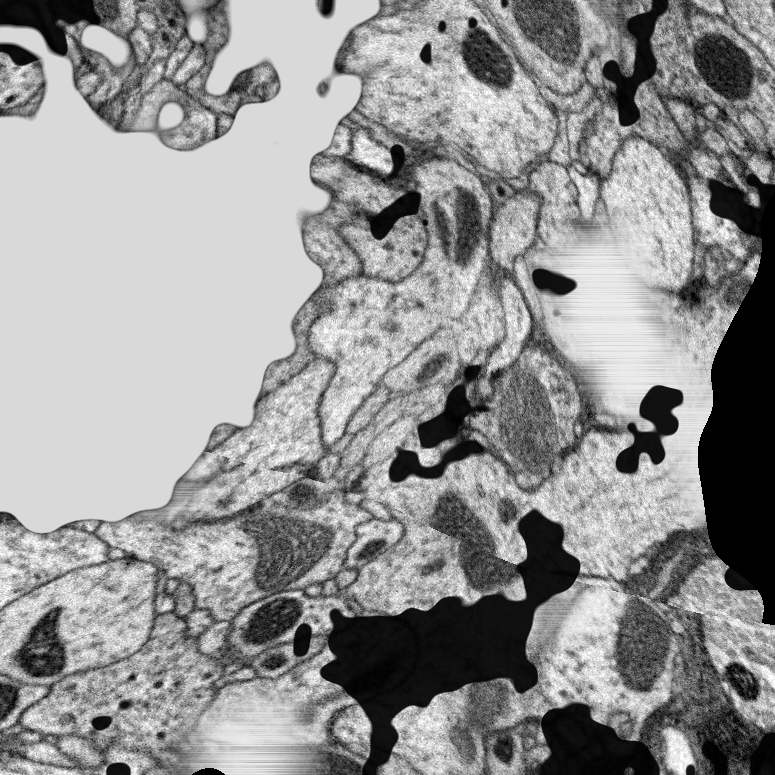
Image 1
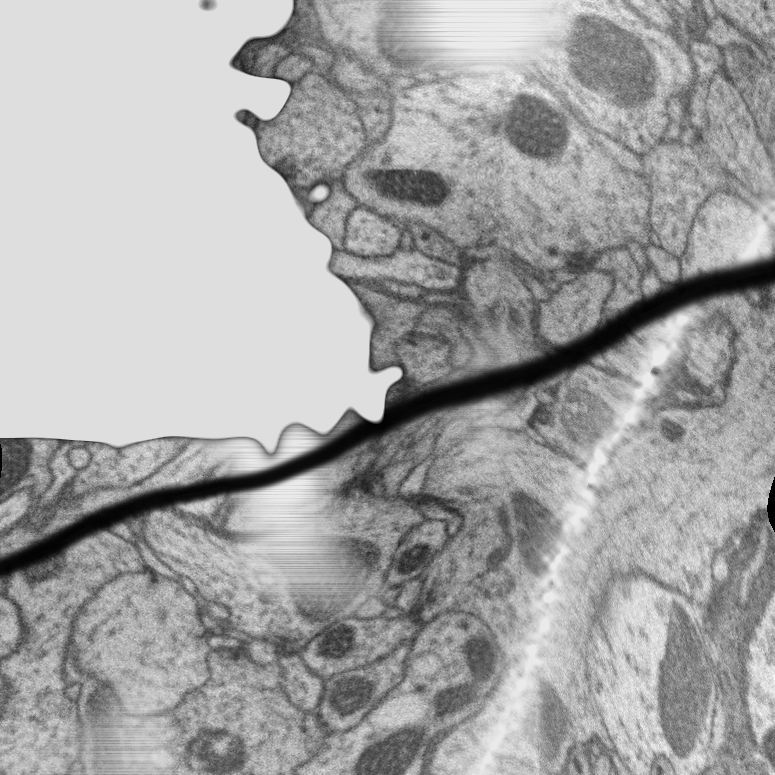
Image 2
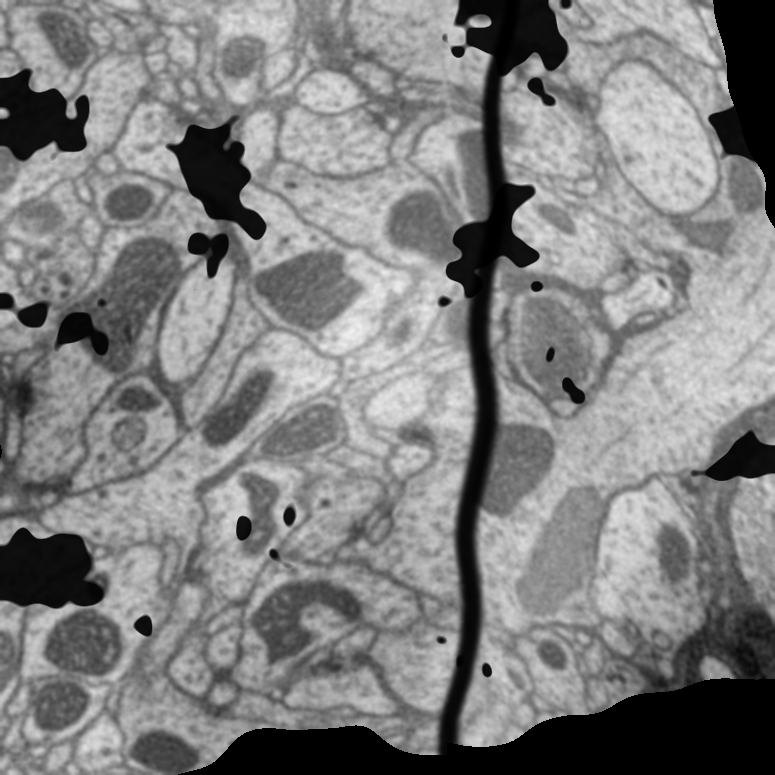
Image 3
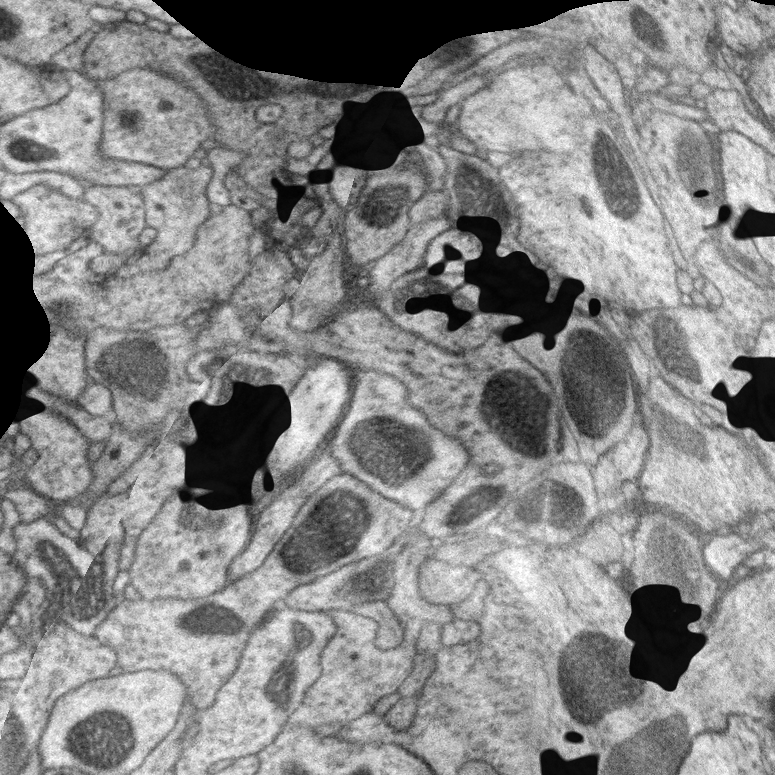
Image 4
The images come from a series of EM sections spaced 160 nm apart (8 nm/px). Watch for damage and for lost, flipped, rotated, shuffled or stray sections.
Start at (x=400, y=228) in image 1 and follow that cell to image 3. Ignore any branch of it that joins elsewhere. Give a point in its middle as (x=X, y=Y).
(x=398, y=214)

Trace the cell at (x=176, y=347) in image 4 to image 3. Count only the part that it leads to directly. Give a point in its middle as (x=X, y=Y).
(x=38, y=224)

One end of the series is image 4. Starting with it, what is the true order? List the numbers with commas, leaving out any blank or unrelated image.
4, 3, 1, 2

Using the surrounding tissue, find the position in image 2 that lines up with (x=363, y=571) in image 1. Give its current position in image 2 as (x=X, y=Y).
(x=422, y=579)

